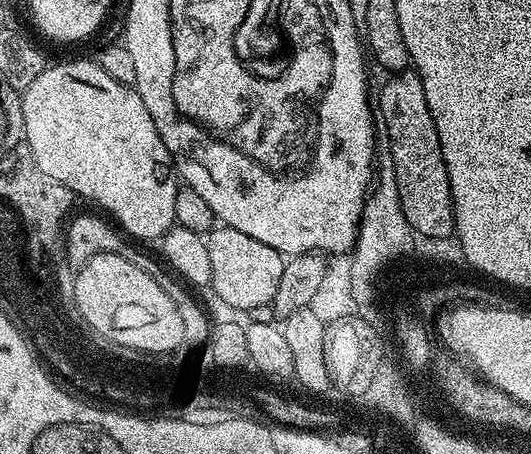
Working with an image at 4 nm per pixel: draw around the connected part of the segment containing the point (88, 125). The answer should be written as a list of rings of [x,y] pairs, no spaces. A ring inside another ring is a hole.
[[[96,60],[65,61],[62,65],[50,64],[31,87],[24,89],[21,106],[25,124],[23,141],[46,173],[68,182],[71,192],[78,198],[86,197],[106,209],[101,211],[138,242],[156,242],[173,228],[175,195],[179,188],[177,169],[163,139],[159,139],[159,131],[155,131],[155,119],[151,119],[147,107],[143,107],[143,99],[136,88],[115,83],[107,71],[99,68]]]

